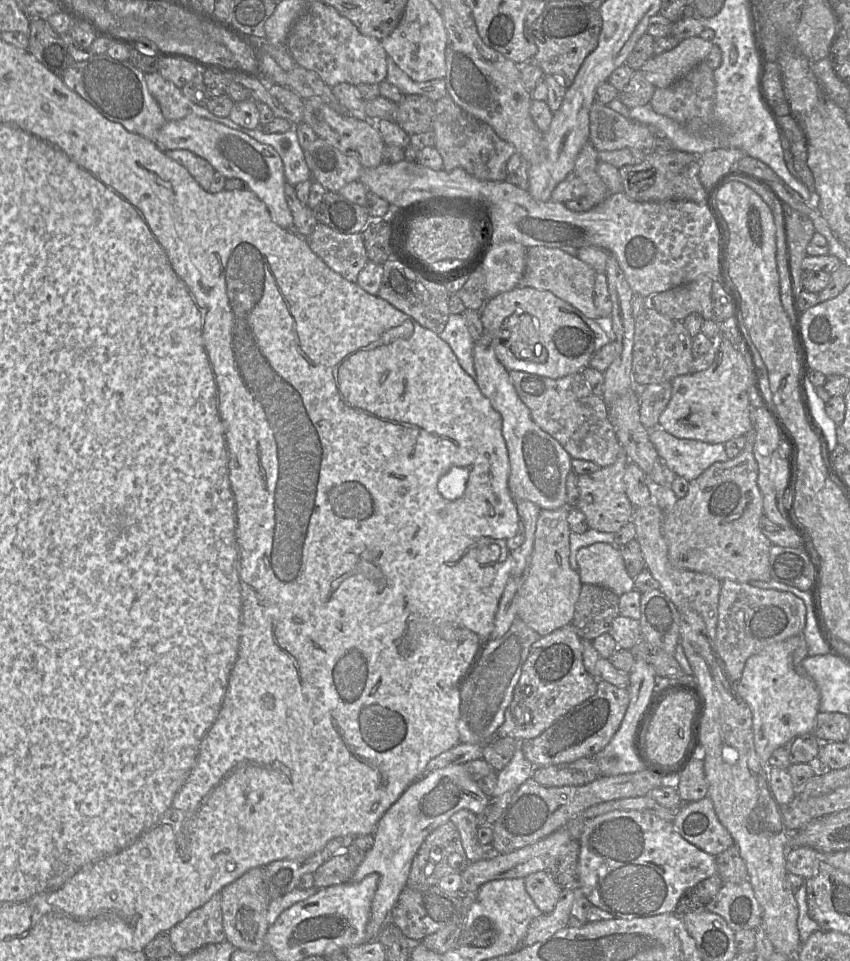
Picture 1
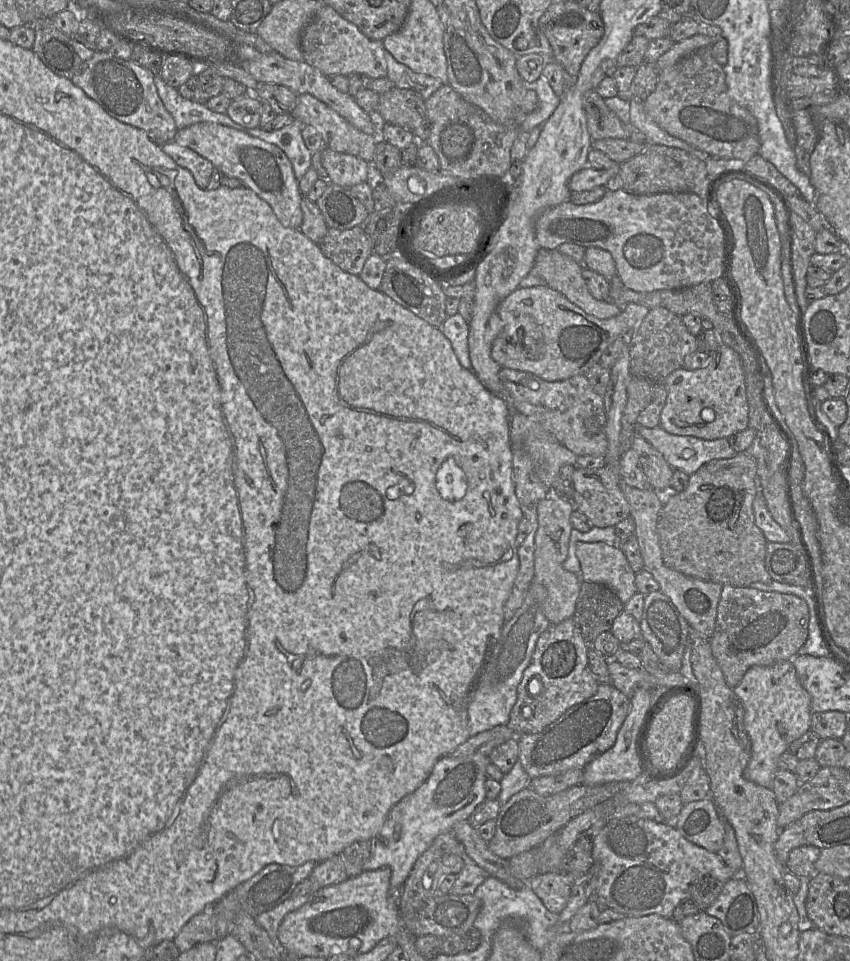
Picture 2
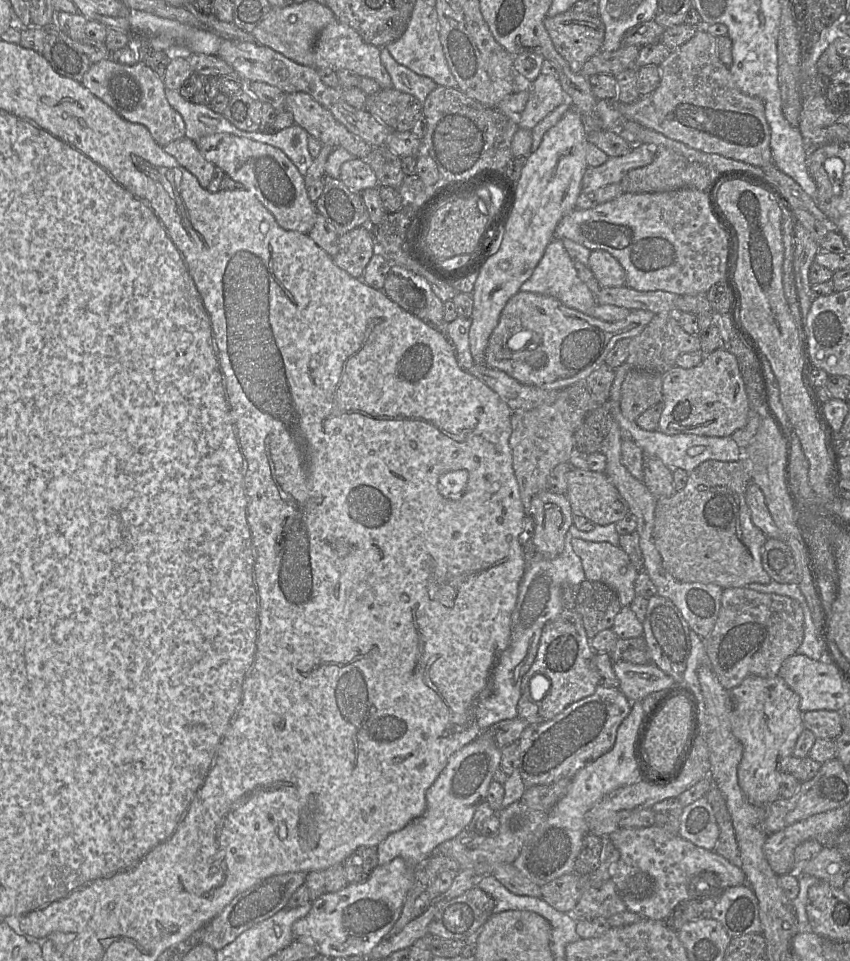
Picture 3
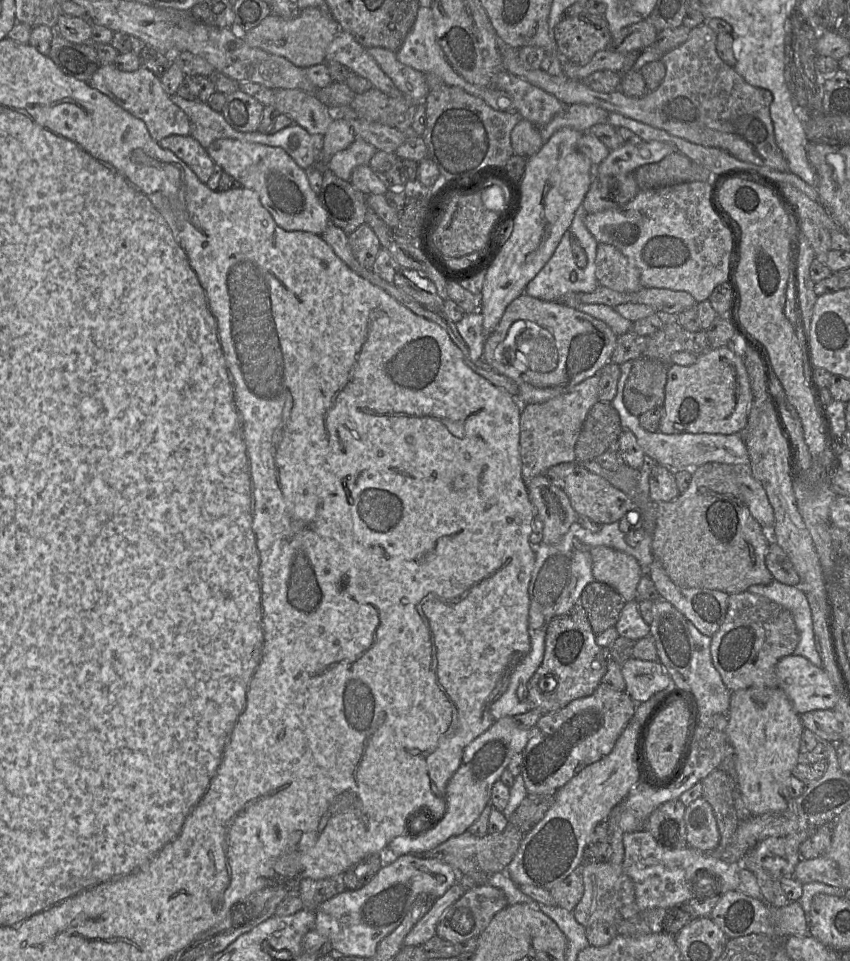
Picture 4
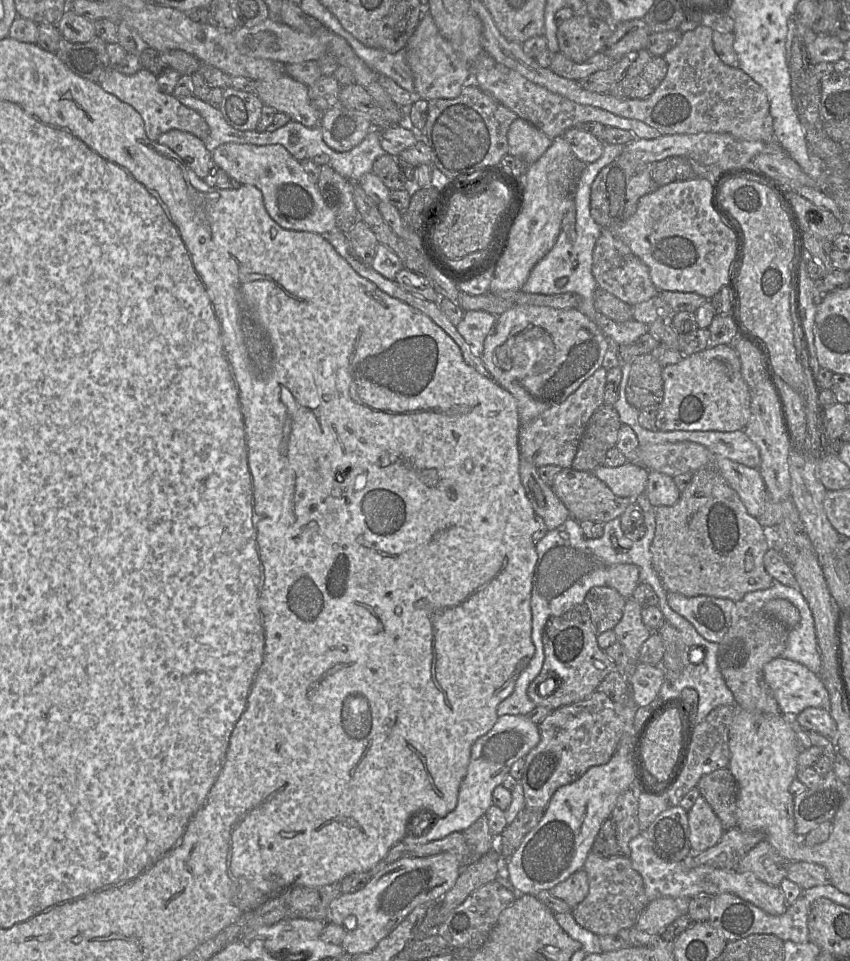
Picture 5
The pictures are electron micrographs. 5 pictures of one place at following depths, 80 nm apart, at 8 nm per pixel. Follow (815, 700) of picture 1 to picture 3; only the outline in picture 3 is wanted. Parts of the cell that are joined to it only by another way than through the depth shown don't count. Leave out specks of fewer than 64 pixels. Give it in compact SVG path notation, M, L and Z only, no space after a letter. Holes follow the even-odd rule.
M779 675L774 678L748 676L730 693L734 702L732 733L743 747L742 759L738 766L739 786L751 804L767 807L780 798L778 777L781 774L781 761L793 755L795 744L805 729L803 713L799 707L800 699Z

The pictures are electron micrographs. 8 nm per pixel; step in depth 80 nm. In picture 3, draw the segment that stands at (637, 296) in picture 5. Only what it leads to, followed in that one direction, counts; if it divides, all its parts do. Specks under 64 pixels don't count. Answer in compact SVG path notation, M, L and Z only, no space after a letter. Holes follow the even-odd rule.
M592 250L588 262L601 287L625 286L625 270L619 261L605 250Z

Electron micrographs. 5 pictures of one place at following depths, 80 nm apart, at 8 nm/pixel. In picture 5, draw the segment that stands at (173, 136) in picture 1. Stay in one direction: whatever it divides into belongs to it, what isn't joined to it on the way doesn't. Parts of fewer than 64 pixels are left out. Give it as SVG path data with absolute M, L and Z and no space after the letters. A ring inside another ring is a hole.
M226 143L212 152L212 160L241 186L260 190L268 214L282 228L320 235L337 228L335 215L326 205L317 184L310 180L300 161L283 145Z

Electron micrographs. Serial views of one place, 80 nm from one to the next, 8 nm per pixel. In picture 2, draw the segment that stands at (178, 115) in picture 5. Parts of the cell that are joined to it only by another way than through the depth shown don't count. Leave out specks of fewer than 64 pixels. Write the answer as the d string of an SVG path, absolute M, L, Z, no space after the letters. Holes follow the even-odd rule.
M98 51L91 59L81 64L70 80L109 115L144 131L153 142L162 146L174 140L178 128L158 95L154 77L149 70L132 59L123 60L108 51Z

